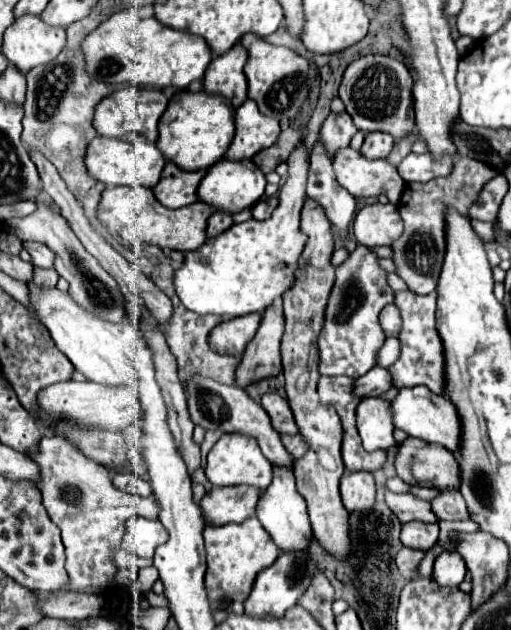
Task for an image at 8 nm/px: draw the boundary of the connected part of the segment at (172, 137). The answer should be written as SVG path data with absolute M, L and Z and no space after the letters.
M180 90L170 98L170 104L162 114L162 120L158 122L158 130L160 152L168 160L178 164L178 168L186 170L210 168L212 164L224 158L234 140L234 108L230 100L226 100L220 94L208 94L204 90L202 92Z

